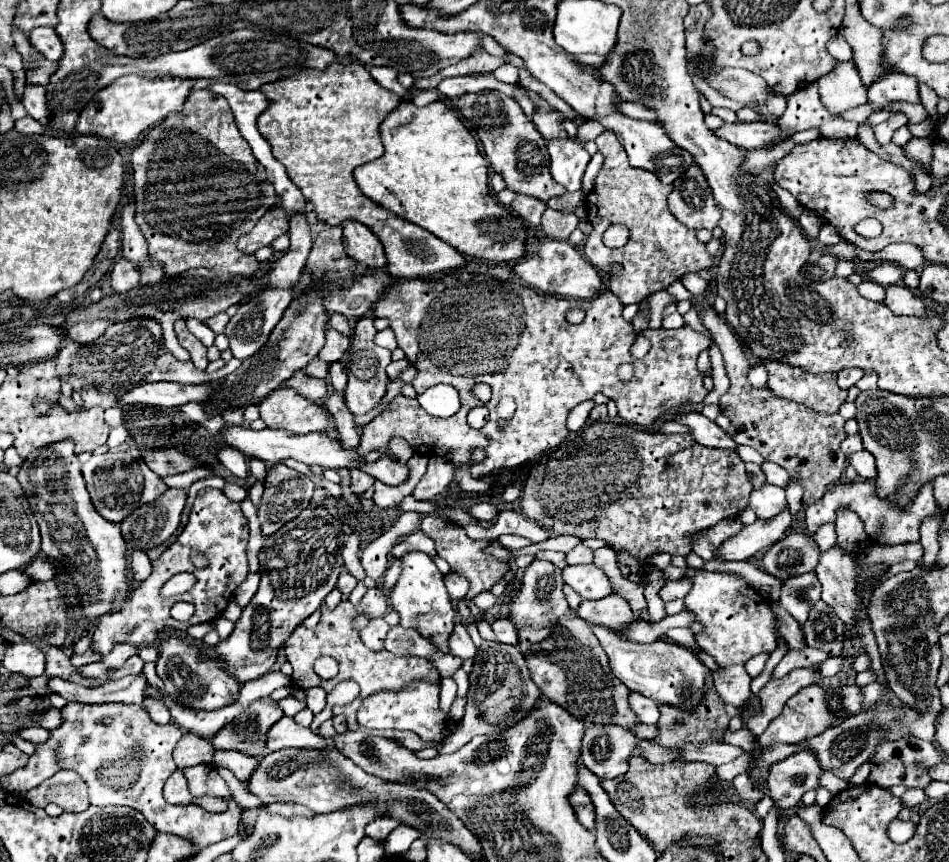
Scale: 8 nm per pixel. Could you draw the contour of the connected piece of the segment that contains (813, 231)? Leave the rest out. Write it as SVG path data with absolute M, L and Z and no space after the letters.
M804 211L802 217L798 219L798 225L808 239L814 239L814 237L818 237L818 231L820 231L820 217L812 211Z

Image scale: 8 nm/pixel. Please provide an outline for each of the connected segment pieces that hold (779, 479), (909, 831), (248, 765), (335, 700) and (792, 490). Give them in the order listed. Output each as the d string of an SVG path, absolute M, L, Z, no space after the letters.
M764 461L764 463L762 463L762 471L764 471L768 483L778 485L778 487L786 487L786 483L788 483L788 473L786 473L786 469L782 469L782 467L778 467L778 465L770 463L770 461Z
M894 819L888 827L888 835L890 839L895 843L906 843L914 837L916 833L916 825L912 821L900 821L900 819Z
M218 751L214 755L214 761L216 761L216 767L226 767L230 769L242 783L246 783L250 779L250 773L256 769L256 759L250 757L250 755L242 755L240 751Z
M352 680L342 681L327 694L327 705L330 707L330 719L333 717L332 707L336 704L348 705L359 694L359 686Z
M794 475L794 479L790 479L790 487L786 487L786 499L792 515L802 509L802 493L802 483L798 483L798 475Z

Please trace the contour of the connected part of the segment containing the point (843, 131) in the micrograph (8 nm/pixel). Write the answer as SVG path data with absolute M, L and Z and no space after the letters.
M816 81L802 93L794 95L794 101L788 101L784 115L778 119L778 125L784 131L782 135L792 135L794 131L804 131L810 127L818 127L820 133L828 139L854 139L858 133L858 123L842 121L822 107Z

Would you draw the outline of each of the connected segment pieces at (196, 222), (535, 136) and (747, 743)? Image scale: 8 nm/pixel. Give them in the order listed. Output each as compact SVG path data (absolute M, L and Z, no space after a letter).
M206 89L202 91L194 91L190 93L190 97L186 99L186 107L178 113L178 115L168 115L158 127L150 129L148 135L144 137L144 141L138 145L132 152L132 175L134 177L134 201L136 201L136 223L140 227L140 231L144 233L146 241L150 243L148 245L148 255L162 263L162 269L164 269L164 277L174 277L174 275L180 275L182 271L188 271L192 267L206 267L210 271L226 271L230 275L242 275L246 279L252 279L260 267L258 259L254 255L246 255L246 253L240 253L236 249L236 241L238 237L242 237L244 233L252 231L254 225L258 223L258 219L268 211L268 207L274 205L276 201L276 193L274 193L274 187L266 181L266 171L264 167L254 159L252 151L250 151L250 145L242 139L236 123L234 123L234 115L228 107L228 101L220 95L214 95Z
M468 93L458 99L452 99L450 103L464 117L468 127L476 131L494 173L502 175L508 189L520 195L536 197L544 203L556 195L566 193L566 189L558 185L550 175L550 167L548 167L550 159L544 137L536 131L534 123L524 115L520 105L512 97L506 97L502 93L498 95Z
M740 729L740 731L724 731L724 741L730 743L730 745L736 745L736 747L742 747L744 751L752 751L758 747L756 743L756 737L748 731L748 729Z

